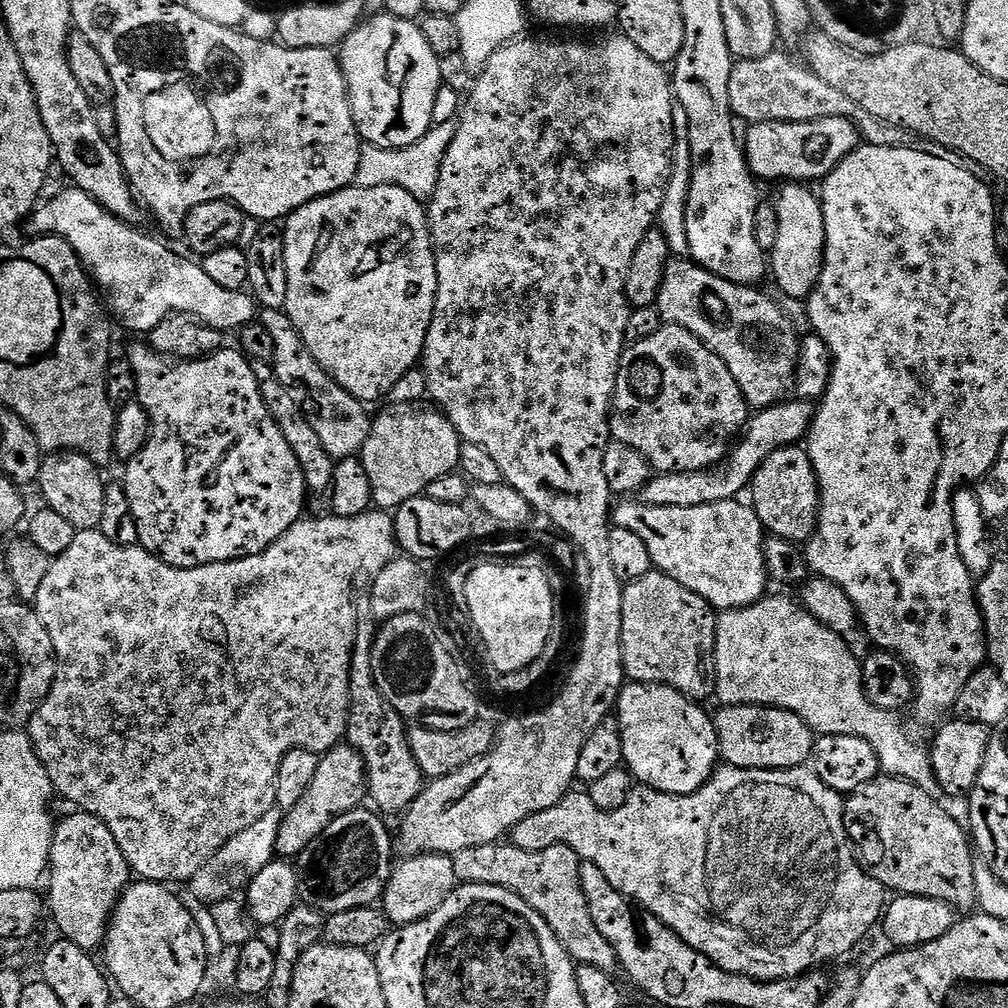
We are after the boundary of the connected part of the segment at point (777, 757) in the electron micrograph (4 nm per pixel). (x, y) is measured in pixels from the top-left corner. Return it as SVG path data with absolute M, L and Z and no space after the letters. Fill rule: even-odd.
M730 708L715 713L714 723L723 763L748 772L784 772L813 759L814 733L804 720L780 708Z

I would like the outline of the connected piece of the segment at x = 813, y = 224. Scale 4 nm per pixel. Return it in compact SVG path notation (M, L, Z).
M788 182L774 199L778 218L778 242L770 253L770 276L792 300L807 301L816 289L824 271L824 243L826 222L821 197L811 192L811 187L800 182Z

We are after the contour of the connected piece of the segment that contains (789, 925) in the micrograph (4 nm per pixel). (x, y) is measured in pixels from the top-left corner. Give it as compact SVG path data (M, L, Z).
M809 775L805 784L740 784L737 788L728 788L723 792L715 788L715 783L709 782L704 789L693 796L667 796L655 792L653 788L643 786L633 787L631 796L625 808L615 818L604 815L596 808L589 798L569 795L549 810L540 812L537 816L530 816L523 820L514 833L515 847L522 852L544 852L547 848L568 848L579 853L580 843L585 844L583 855L587 863L593 864L604 875L608 886L620 893L625 900L631 902L637 909L643 910L651 919L659 920L664 927L679 936L689 947L702 950L716 967L723 972L735 974L740 978L747 978L757 982L792 982L801 974L811 973L819 964L828 964L831 960L840 960L848 956L864 940L864 935L872 927L881 923L886 911L886 889L878 881L872 879L858 863L857 853L848 839L848 827L844 824L845 797L839 792L830 790L816 775Z

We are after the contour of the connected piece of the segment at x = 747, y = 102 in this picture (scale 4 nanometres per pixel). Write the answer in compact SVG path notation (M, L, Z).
M783 50L760 60L736 60L730 74L730 106L737 121L753 124L809 124L814 120L840 118L855 121L858 109L846 94L834 90L803 63L795 64Z

